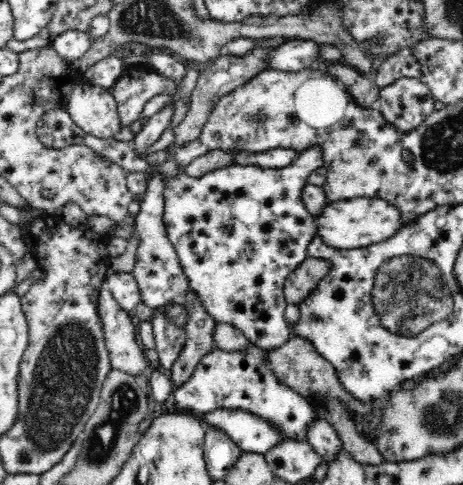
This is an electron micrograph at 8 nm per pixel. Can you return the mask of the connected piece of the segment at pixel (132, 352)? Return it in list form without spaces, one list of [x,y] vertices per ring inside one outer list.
[[[106,284],[99,290],[98,310],[112,368],[132,377],[140,376],[146,370],[147,361],[136,340],[136,326]]]

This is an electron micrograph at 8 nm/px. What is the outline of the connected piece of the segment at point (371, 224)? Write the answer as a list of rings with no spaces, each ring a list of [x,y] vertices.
[[[376,197],[355,198],[347,201],[338,201],[338,202],[328,201],[328,204],[324,207],[323,213],[321,215],[318,215],[316,219],[317,219],[317,234],[320,235],[320,238],[322,238],[322,240],[328,246],[335,246],[337,249],[351,249],[352,247],[365,247],[382,242],[383,240],[393,237],[404,225],[407,224],[407,222],[403,221],[403,216],[401,215],[399,208],[395,204],[388,202],[383,198],[376,198]]]

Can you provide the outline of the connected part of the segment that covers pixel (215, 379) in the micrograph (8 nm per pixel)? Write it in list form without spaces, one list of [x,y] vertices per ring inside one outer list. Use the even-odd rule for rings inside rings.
[[[255,344],[244,350],[214,348],[200,358],[192,376],[174,392],[181,410],[203,416],[218,409],[246,409],[271,422],[284,436],[295,441],[306,439],[306,426],[317,414],[312,402],[282,384],[267,363],[269,349]]]

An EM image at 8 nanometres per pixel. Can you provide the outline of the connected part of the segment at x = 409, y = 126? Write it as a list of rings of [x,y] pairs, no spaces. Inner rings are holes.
[[[398,78],[380,88],[372,106],[399,132],[412,132],[434,112],[434,101],[428,85],[417,78]]]

